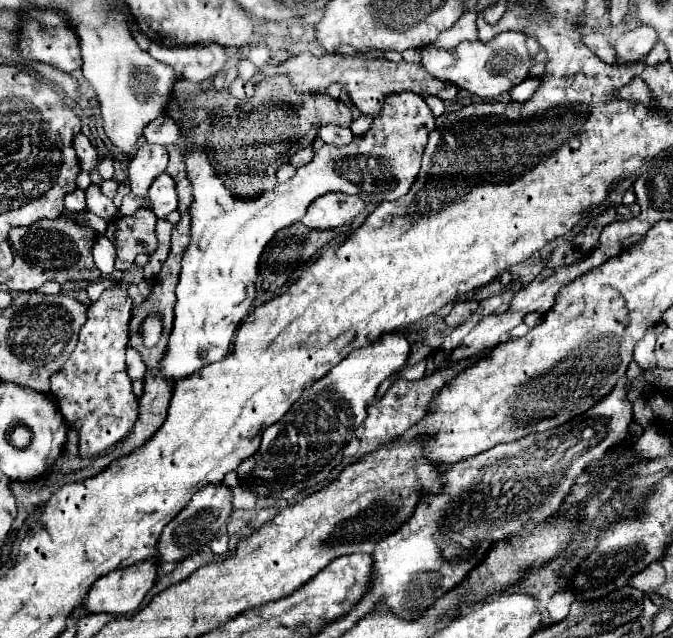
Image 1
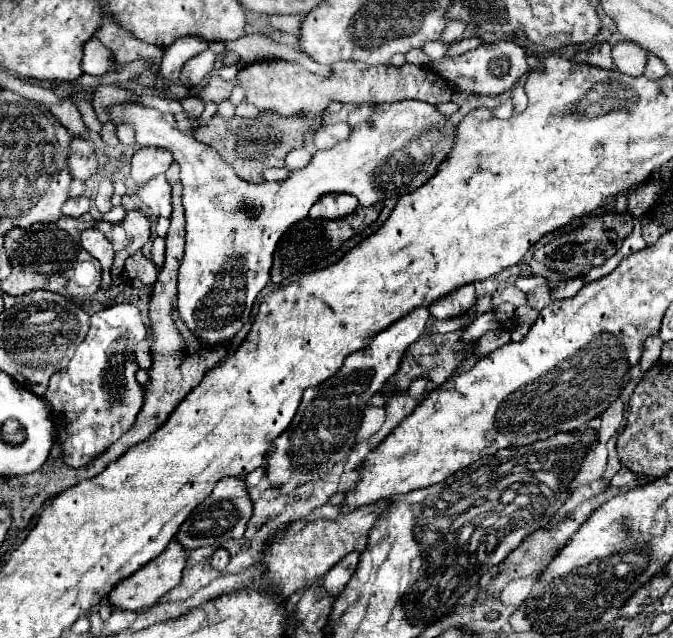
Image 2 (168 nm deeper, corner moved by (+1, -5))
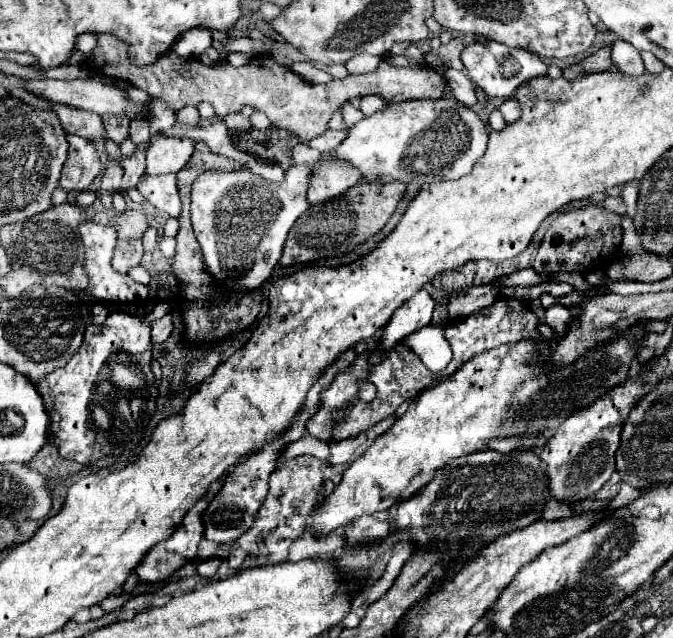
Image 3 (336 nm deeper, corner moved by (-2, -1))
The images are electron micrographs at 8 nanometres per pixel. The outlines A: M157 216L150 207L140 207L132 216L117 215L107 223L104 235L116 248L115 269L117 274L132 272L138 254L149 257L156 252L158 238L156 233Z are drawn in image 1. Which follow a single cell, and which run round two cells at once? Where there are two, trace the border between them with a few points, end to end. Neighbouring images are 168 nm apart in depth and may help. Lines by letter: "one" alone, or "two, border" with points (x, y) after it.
A: one

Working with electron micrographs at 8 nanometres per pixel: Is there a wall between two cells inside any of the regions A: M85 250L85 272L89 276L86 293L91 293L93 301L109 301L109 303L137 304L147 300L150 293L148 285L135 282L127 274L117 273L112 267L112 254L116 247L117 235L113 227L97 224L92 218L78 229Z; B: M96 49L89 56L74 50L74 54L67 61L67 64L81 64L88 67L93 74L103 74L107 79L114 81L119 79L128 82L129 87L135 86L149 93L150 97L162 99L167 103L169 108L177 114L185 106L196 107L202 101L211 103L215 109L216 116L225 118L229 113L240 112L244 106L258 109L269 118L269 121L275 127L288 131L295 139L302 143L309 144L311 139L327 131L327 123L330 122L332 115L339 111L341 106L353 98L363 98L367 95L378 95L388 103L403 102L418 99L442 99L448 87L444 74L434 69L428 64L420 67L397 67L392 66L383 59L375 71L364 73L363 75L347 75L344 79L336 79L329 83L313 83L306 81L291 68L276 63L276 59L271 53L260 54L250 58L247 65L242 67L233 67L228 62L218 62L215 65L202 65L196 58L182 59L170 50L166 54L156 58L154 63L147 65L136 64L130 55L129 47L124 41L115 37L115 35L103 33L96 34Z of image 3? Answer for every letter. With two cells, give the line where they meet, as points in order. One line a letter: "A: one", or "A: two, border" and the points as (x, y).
A: one
B: one

